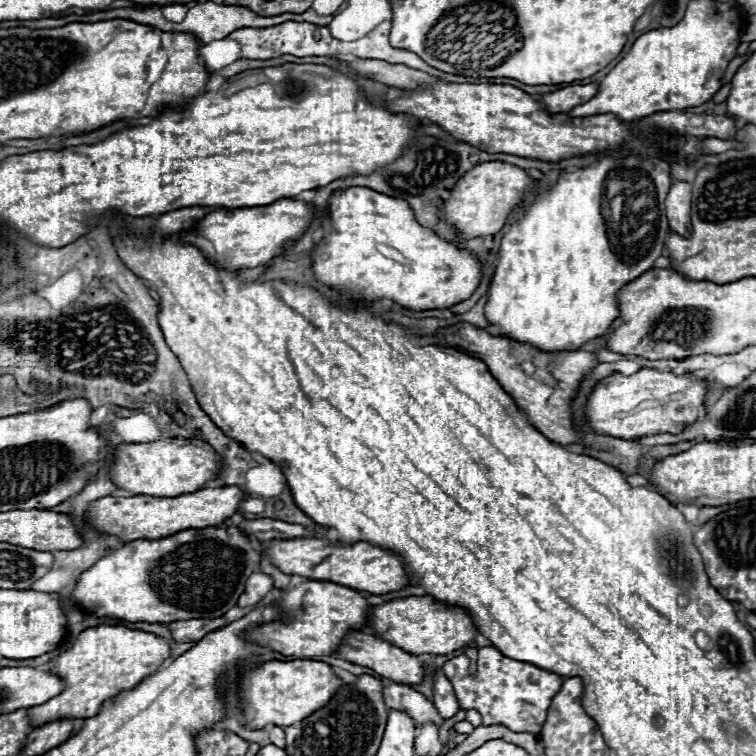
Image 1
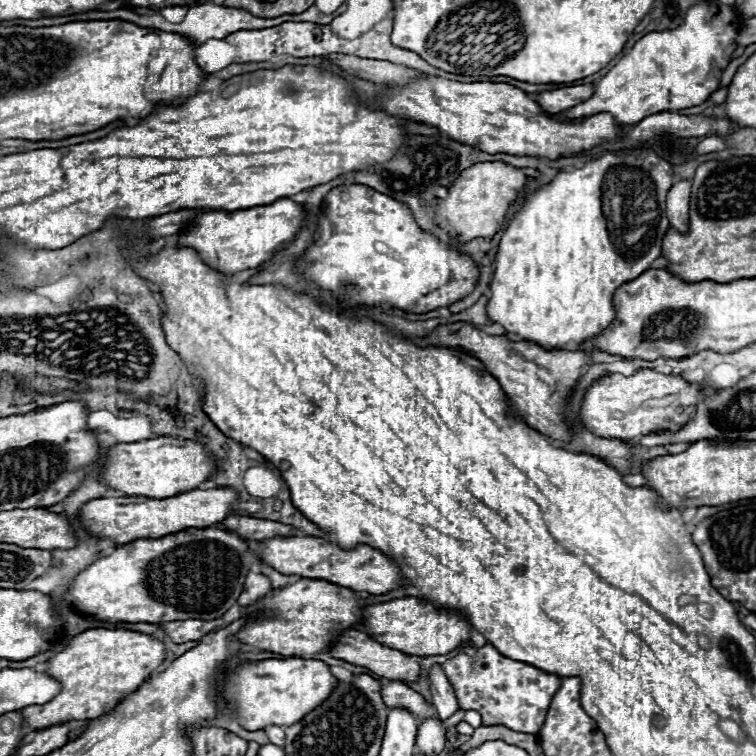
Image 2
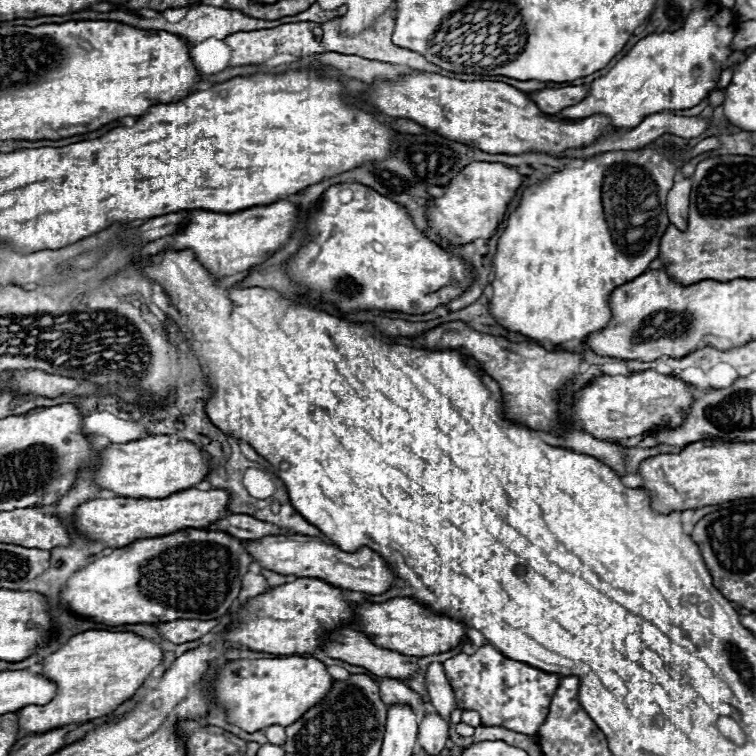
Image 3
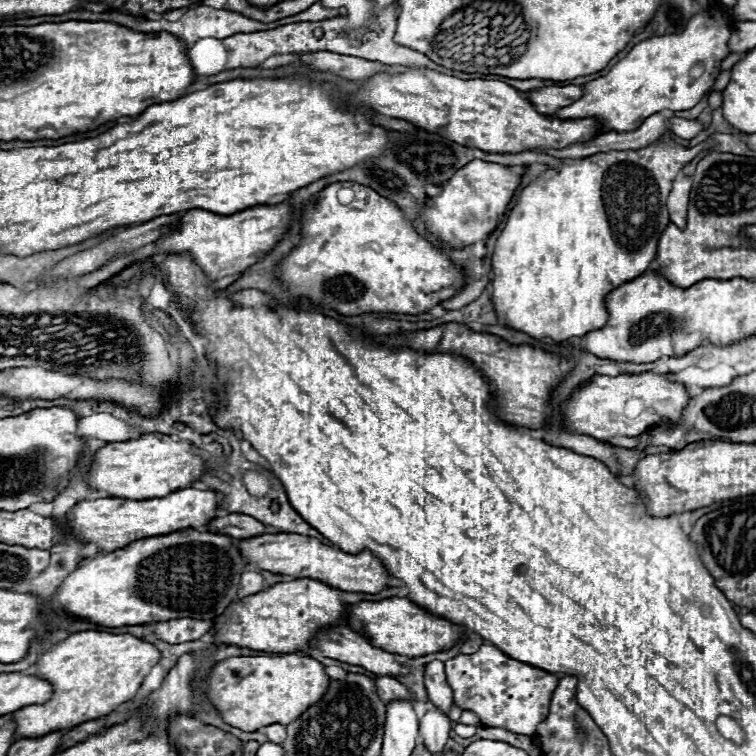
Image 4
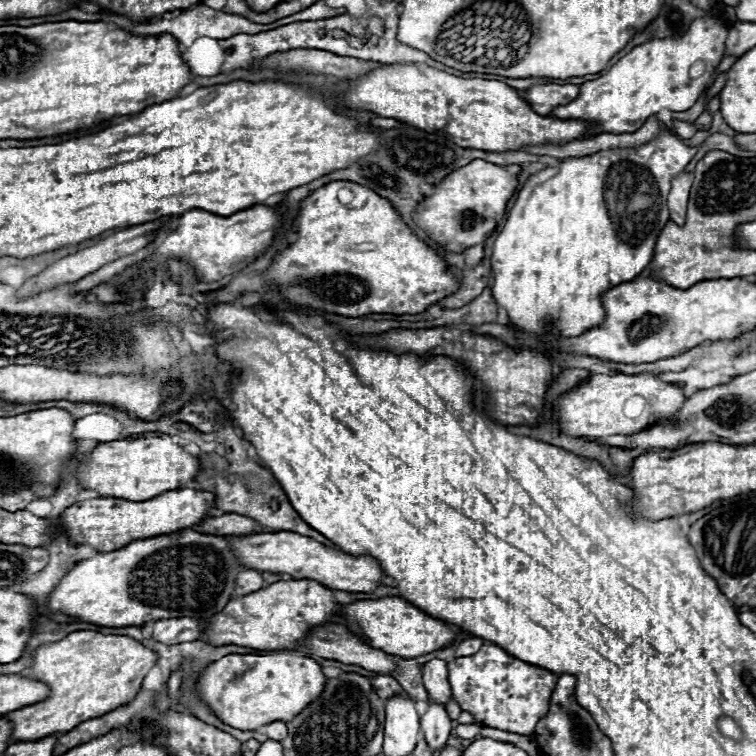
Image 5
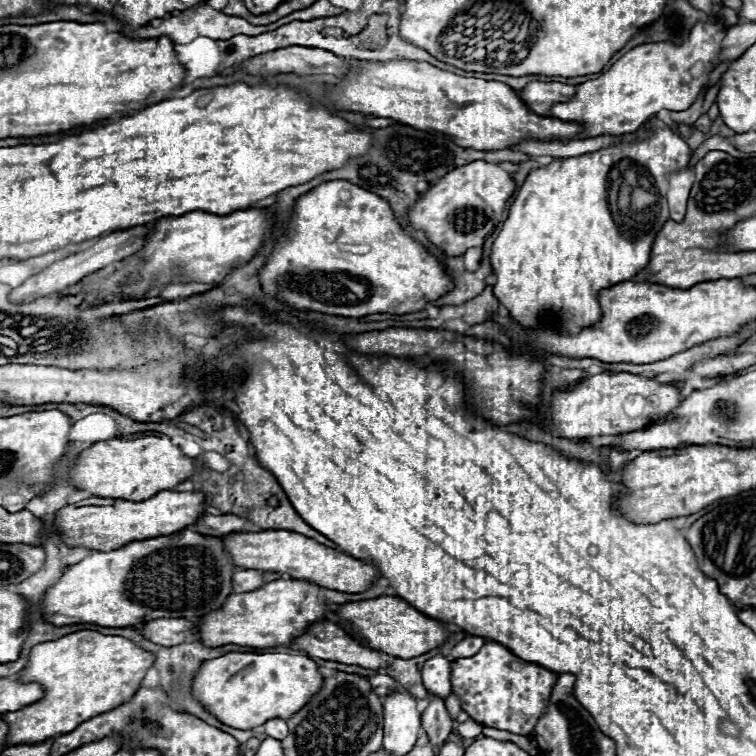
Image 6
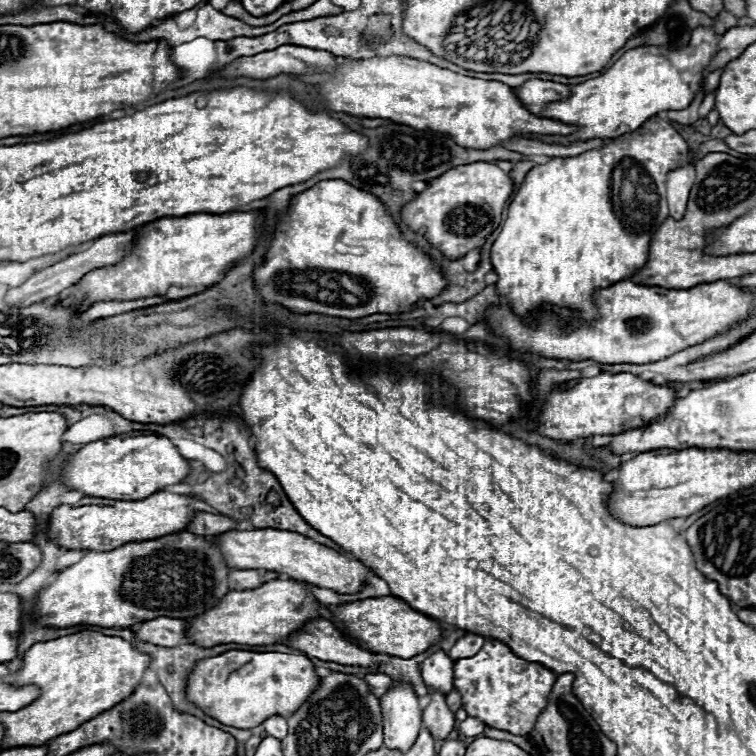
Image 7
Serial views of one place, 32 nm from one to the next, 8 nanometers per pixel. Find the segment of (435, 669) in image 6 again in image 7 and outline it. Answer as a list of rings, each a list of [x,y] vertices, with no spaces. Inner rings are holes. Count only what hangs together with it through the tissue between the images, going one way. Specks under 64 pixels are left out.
[[[438,650],[422,662],[422,678],[430,690],[440,690],[448,694],[452,690],[454,680],[454,660],[444,652]]]

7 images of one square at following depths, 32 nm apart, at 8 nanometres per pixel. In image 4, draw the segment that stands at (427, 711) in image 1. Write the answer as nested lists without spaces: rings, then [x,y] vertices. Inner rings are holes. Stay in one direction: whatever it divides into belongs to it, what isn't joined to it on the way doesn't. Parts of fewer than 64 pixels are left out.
[[[378,676],[374,680],[376,688],[378,688],[378,696],[384,700],[384,702],[390,702],[390,700],[396,700],[396,698],[402,698],[402,700],[414,700],[414,696],[392,676]]]

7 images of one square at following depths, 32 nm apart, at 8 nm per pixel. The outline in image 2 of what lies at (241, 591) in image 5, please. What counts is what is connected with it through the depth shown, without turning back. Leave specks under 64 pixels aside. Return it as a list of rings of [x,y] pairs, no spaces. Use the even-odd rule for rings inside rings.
[[[250,572],[250,576],[246,576],[246,582],[244,582],[244,590],[238,598],[238,604],[240,606],[248,606],[252,604],[254,600],[258,600],[260,596],[268,594],[272,590],[270,586],[270,580],[264,576],[264,574],[254,574]]]

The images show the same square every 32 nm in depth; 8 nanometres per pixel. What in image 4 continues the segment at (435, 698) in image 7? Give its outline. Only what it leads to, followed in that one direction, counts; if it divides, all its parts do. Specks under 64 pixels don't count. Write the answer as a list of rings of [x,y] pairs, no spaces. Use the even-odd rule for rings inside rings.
[[[430,708],[422,720],[420,720],[420,734],[422,734],[422,742],[424,746],[436,754],[436,752],[442,752],[446,742],[448,742],[448,734],[450,734],[450,718],[440,710],[440,708]]]

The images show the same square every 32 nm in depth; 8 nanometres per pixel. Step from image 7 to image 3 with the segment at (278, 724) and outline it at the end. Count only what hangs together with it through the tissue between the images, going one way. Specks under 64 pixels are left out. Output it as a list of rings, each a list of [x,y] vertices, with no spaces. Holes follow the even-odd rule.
[[[272,724],[272,726],[264,728],[262,732],[268,736],[268,742],[272,742],[272,744],[284,744],[284,740],[286,740],[286,734],[284,734],[284,726]]]

